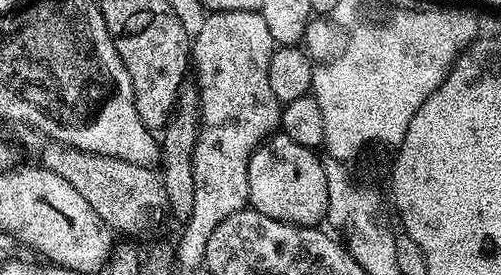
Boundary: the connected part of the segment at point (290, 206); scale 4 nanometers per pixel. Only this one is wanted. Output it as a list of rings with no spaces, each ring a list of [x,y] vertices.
[[[273,134],[257,148],[248,167],[248,202],[256,211],[284,224],[316,226],[328,210],[329,173],[311,148],[300,146],[283,134]]]

